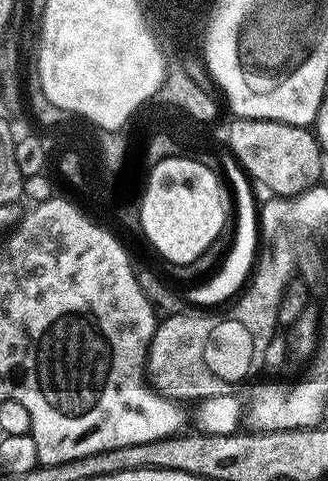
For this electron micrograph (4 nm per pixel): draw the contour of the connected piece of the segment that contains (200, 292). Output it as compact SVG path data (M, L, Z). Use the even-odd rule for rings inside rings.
M229 150L223 151L219 167L230 185L232 196L236 198L236 232L232 234L232 245L221 266L200 285L186 294L187 301L198 304L200 308L214 308L226 300L231 301L246 285L251 277L257 251L259 249L259 207L254 198L254 189L250 176L239 164L238 158Z

